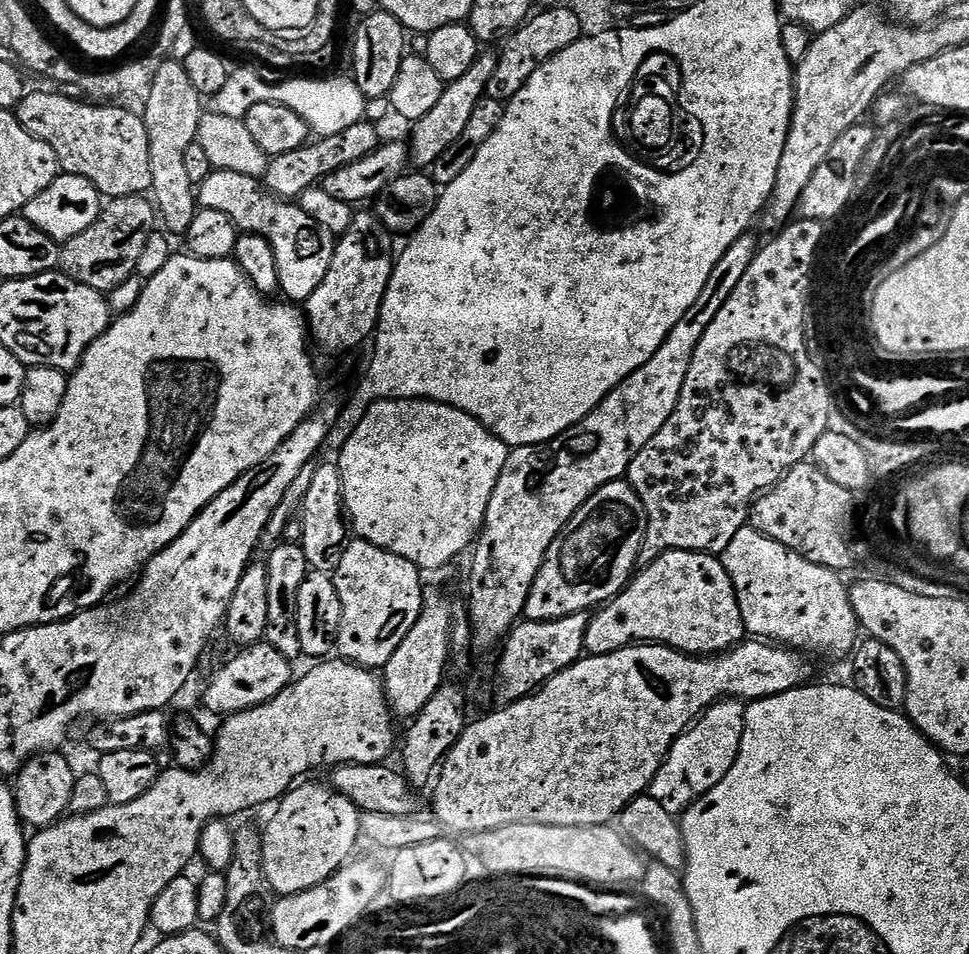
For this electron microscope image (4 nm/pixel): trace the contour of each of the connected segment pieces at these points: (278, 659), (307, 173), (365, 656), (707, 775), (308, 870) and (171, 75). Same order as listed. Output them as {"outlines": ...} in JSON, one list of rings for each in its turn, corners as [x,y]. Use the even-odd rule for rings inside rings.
{"outlines":[[[[267,642],[245,647],[229,664],[224,664],[212,676],[208,689],[204,692],[204,704],[212,712],[221,712],[227,718],[235,712],[245,712],[251,708],[270,702],[284,688],[293,683],[289,657],[283,656],[277,648]]],[[[366,119],[359,120],[354,126],[342,130],[342,134],[334,134],[309,142],[303,148],[290,150],[290,154],[278,154],[271,157],[268,168],[262,177],[266,188],[274,196],[289,202],[299,201],[300,196],[308,188],[319,185],[324,177],[334,174],[340,167],[350,166],[362,158],[366,158],[372,151],[382,144],[380,128]]],[[[356,538],[349,543],[346,554],[342,554],[342,562],[338,562],[334,579],[338,598],[342,598],[342,626],[338,630],[335,651],[345,661],[359,664],[362,668],[383,669],[384,664],[390,662],[390,654],[402,646],[402,638],[414,630],[414,622],[418,622],[424,608],[426,584],[420,581],[420,569],[414,566],[414,562],[406,562],[406,558],[398,554],[390,554],[370,542]]],[[[735,698],[719,700],[707,708],[699,720],[672,743],[658,774],[654,774],[647,795],[652,796],[654,802],[659,802],[671,816],[679,817],[698,797],[714,790],[738,758],[745,711],[745,705]]],[[[327,783],[303,784],[285,792],[275,805],[276,813],[269,818],[268,829],[264,832],[264,840],[262,839],[264,877],[268,879],[269,889],[277,897],[293,896],[318,886],[323,880],[329,880],[338,869],[344,867],[349,859],[348,851],[356,844],[356,835],[360,836],[362,832],[362,813],[354,802],[347,800]]],[[[165,59],[160,62],[160,66],[157,65],[155,67],[155,77],[147,89],[144,98],[146,108],[143,108],[142,115],[144,117],[147,137],[150,141],[150,170],[152,180],[150,190],[154,199],[154,207],[162,224],[165,224],[163,227],[169,233],[180,232],[180,234],[186,234],[190,230],[190,222],[194,222],[194,214],[198,211],[198,199],[195,187],[189,175],[187,175],[184,158],[186,158],[186,150],[188,150],[189,146],[197,141],[198,126],[204,113],[204,106],[202,106],[204,102],[201,94],[192,85],[183,63],[172,59]]]]}

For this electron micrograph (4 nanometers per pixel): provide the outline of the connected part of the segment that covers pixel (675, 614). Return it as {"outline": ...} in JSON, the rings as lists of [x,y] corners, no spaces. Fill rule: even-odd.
{"outline":[[[674,550],[641,567],[628,587],[589,619],[584,650],[589,656],[601,656],[633,644],[665,644],[668,648],[689,654],[719,654],[735,648],[745,636],[742,610],[723,559],[708,552]]]}

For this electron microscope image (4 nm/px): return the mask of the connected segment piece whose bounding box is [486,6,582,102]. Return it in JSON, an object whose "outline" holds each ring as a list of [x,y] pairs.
{"outline":[[[567,6],[538,12],[525,20],[524,25],[517,32],[512,33],[503,45],[504,57],[502,55],[499,57],[494,78],[488,83],[487,99],[501,102],[511,100],[514,94],[518,94],[518,90],[522,90],[522,86],[526,86],[530,74],[534,74],[538,66],[542,66],[547,60],[552,60],[562,50],[566,50],[566,46],[581,39],[580,20]]]}

